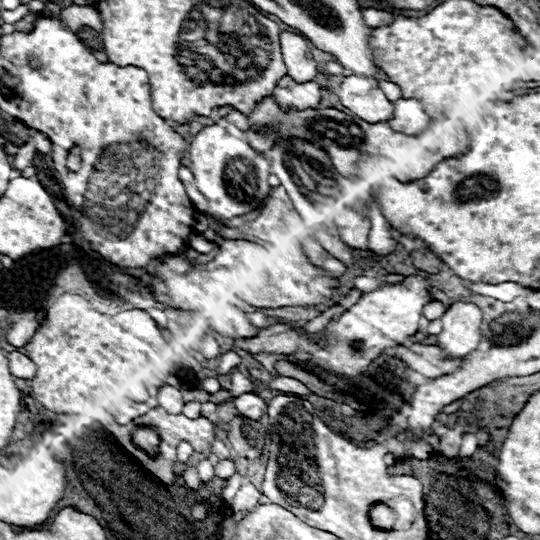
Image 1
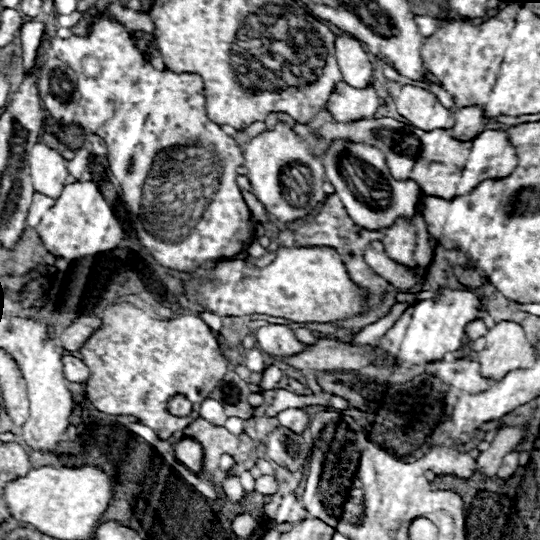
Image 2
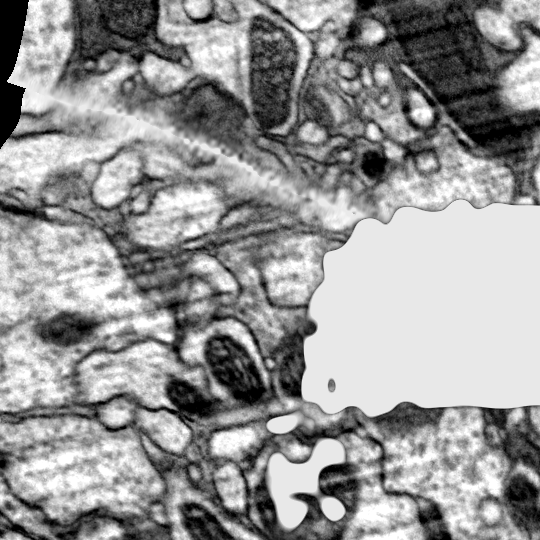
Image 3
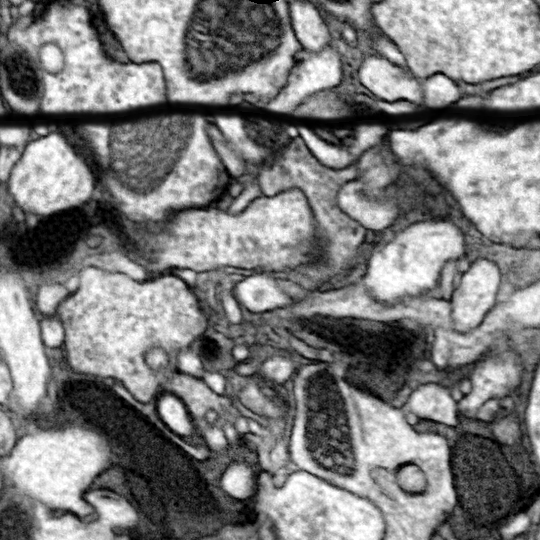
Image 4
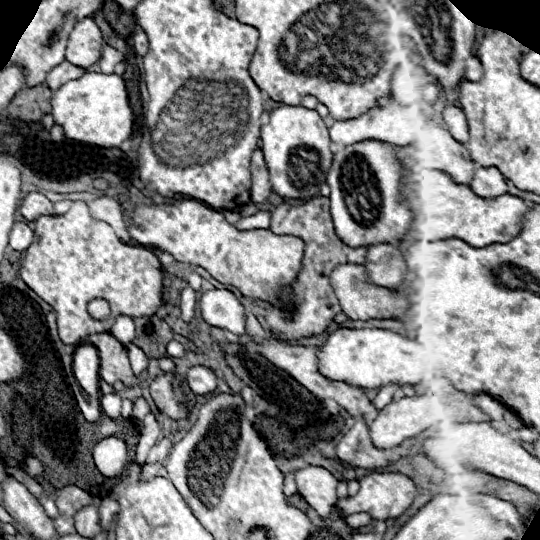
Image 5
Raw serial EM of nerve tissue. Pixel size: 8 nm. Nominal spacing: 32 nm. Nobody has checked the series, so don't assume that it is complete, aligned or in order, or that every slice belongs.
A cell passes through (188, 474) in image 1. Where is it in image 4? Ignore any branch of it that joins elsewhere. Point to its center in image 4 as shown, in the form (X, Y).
(215, 438)

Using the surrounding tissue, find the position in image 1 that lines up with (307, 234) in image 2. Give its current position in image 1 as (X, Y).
(253, 227)

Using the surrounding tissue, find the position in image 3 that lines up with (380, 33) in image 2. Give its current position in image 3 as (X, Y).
(200, 510)

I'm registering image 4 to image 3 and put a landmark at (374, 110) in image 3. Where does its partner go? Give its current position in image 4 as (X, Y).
(219, 406)

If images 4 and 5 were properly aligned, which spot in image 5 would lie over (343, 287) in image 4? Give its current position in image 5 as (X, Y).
(294, 345)

